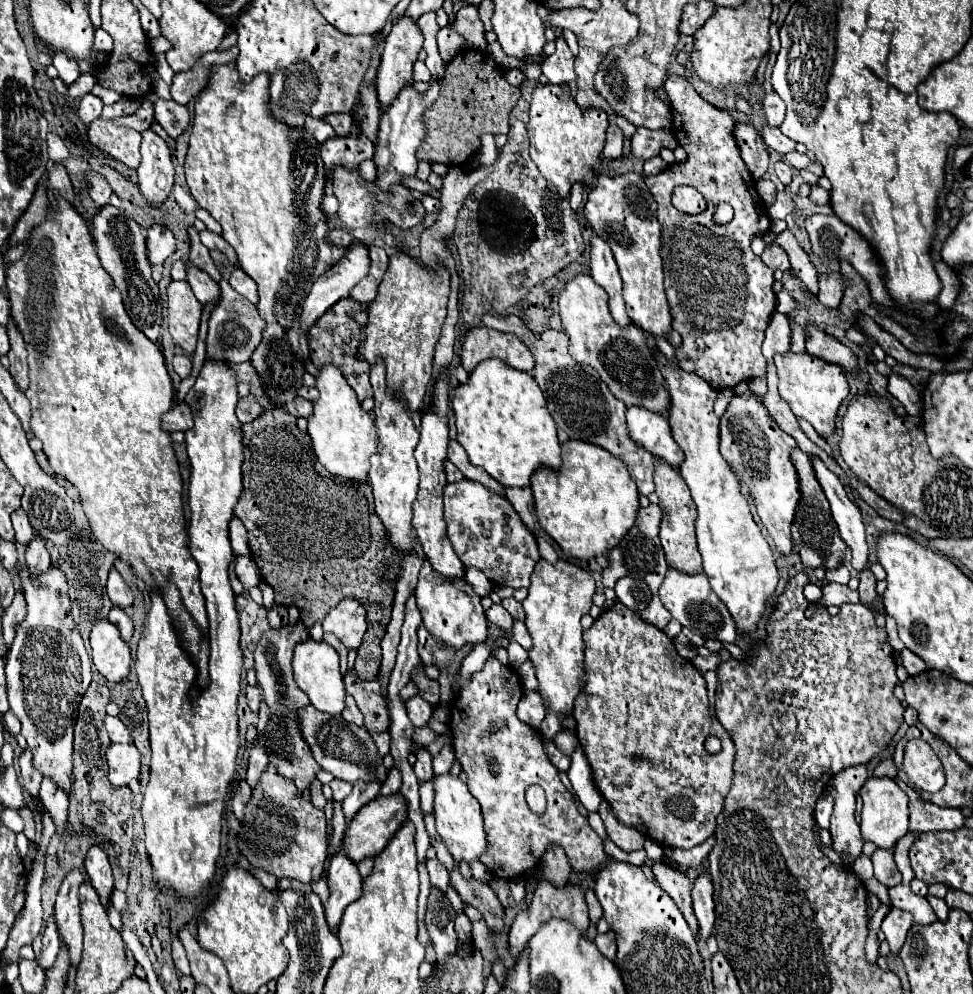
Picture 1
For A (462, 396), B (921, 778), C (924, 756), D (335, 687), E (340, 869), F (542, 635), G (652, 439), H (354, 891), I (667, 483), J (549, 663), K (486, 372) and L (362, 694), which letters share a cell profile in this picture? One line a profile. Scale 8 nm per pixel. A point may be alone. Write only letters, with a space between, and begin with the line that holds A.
A K
B C
D
E H
F J
G
I
L

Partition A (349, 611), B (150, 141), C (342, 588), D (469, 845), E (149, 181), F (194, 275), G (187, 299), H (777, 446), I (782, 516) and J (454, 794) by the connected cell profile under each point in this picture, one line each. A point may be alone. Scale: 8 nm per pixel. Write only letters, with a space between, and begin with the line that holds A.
A
B E
C
D J
F
G
H I

